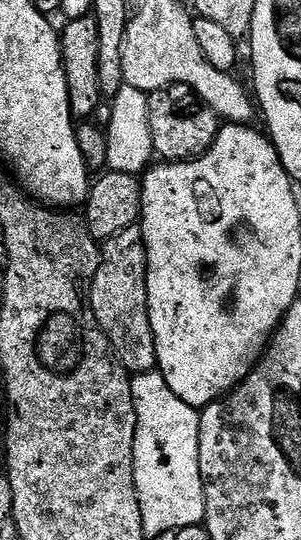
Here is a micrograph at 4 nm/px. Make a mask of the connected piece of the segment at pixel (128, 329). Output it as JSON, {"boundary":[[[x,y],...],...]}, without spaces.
{"boundary":[[[142,228],[121,230],[102,242],[97,275],[91,284],[91,306],[128,374],[150,374],[157,366],[157,347],[149,323],[147,248]]]}

